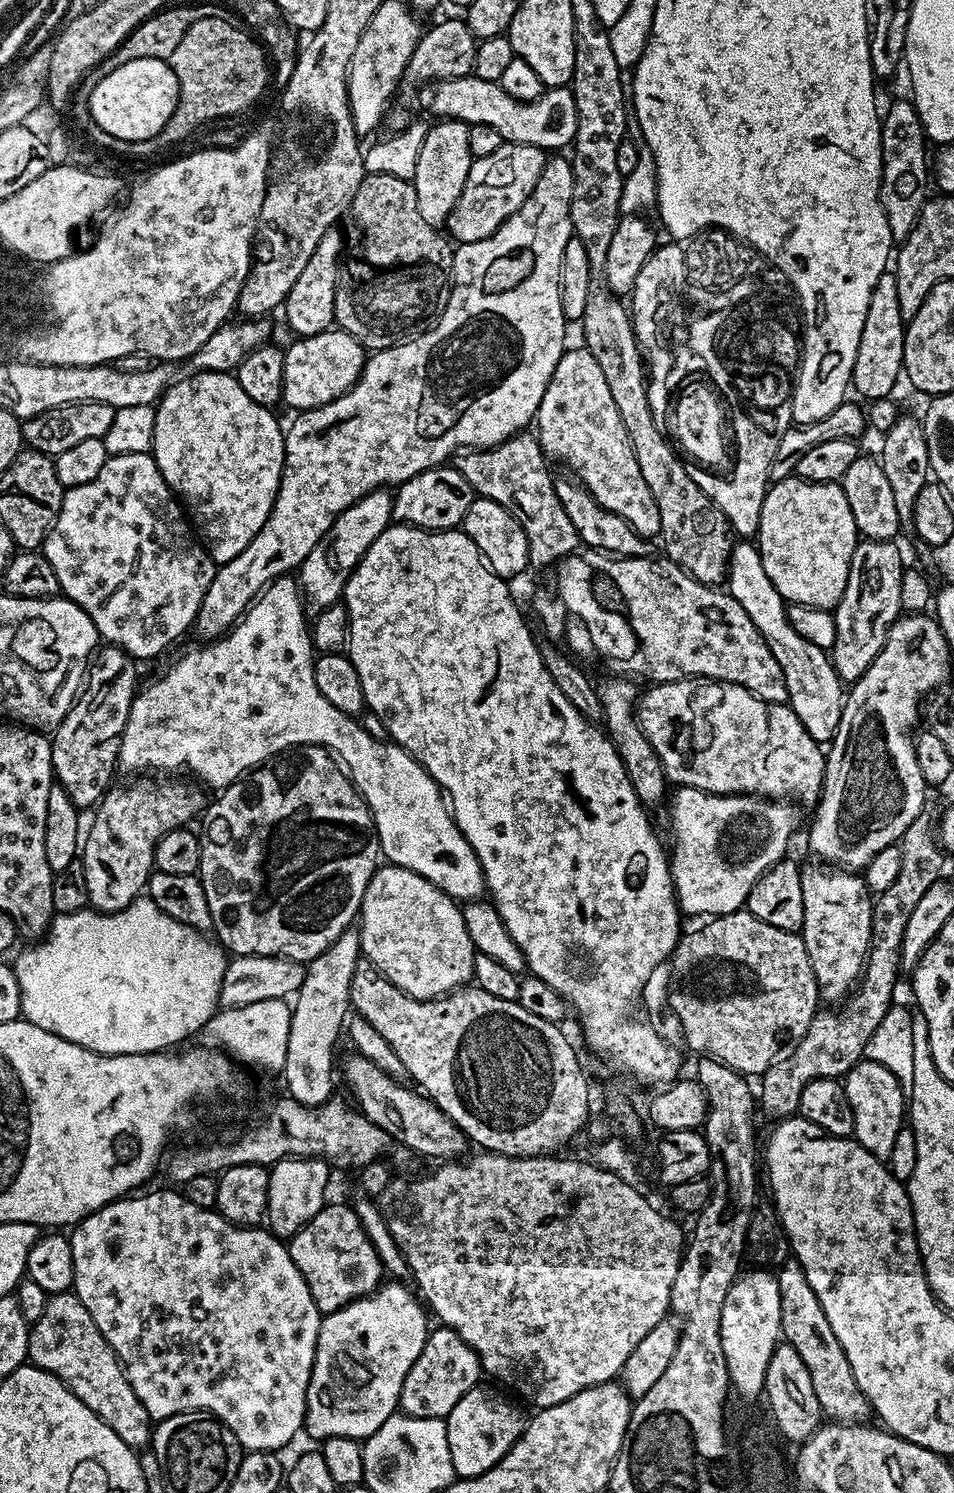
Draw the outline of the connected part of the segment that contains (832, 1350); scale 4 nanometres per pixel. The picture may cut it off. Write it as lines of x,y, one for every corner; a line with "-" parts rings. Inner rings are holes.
789,1258
779,1265
777,1282
781,1295
783,1339
794,1346
802,1362
806,1362
806,1370
810,1370
810,1382
814,1382
814,1394
818,1394
821,1413
832,1422
865,1423
869,1419
867,1416
870,1416
868,1400
858,1390
858,1382
854,1382
854,1370
850,1370
850,1362
846,1362
846,1354
842,1346
838,1346
838,1338
834,1338
834,1330
830,1330
830,1322
826,1322
826,1314
814,1290
810,1290
810,1282
806,1282
806,1274
795,1258

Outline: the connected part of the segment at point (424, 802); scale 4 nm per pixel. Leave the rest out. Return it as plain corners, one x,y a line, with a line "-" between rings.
291,575
279,576
223,636
182,653
133,700
120,747
119,767
136,772
132,774
147,773
144,772
147,768
153,768
156,774
176,774
179,768
185,768
197,776
193,777
201,785
223,790
261,764
299,745
317,744
333,753
352,777
352,783
372,812
380,855
389,865
426,878
457,902
483,897
486,889
482,866
470,842
458,830
450,805
434,778
406,749
395,742
372,738
357,717
348,716
322,698
322,690
314,682
312,633
304,612
306,605
299,583

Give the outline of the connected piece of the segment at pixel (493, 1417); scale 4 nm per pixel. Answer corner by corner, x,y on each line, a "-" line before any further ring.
477,1386
458,1400
458,1405
445,1417
447,1442
457,1477
476,1477
492,1469
524,1432
526,1423
521,1410
500,1393

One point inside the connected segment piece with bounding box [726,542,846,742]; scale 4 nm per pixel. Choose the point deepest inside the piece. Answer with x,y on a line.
812,687

